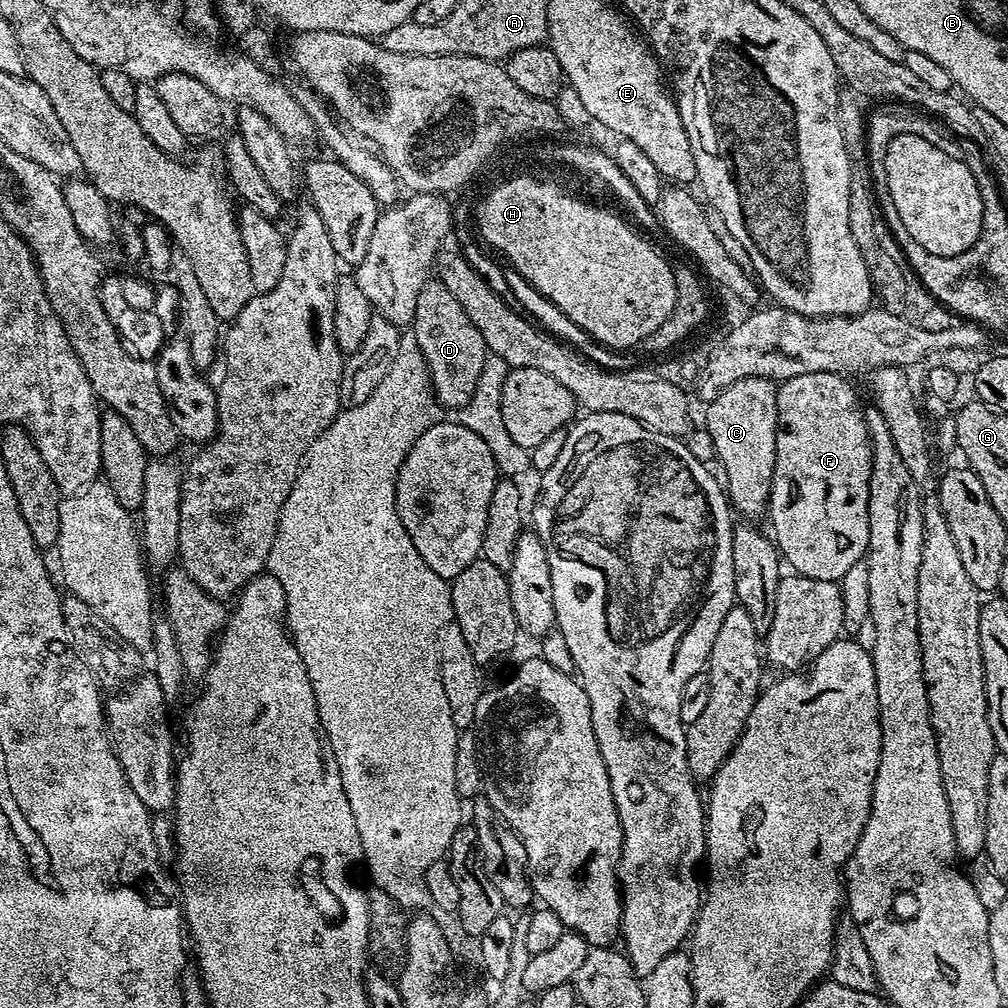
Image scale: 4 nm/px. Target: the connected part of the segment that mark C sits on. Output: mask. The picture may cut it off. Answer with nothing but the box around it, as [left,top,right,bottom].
[702,378,777,518]

